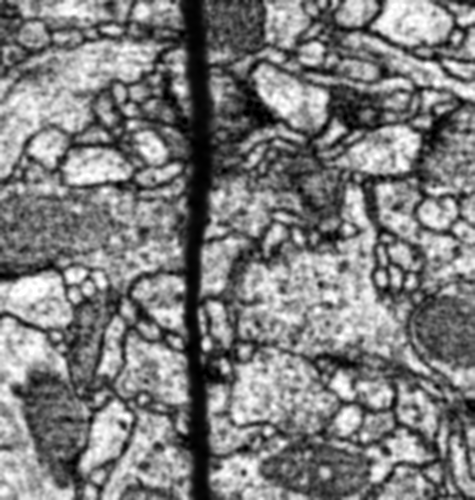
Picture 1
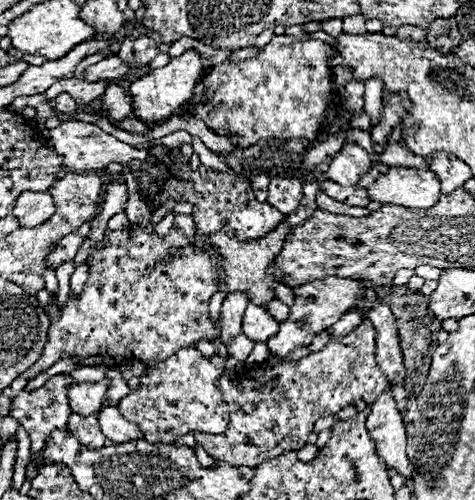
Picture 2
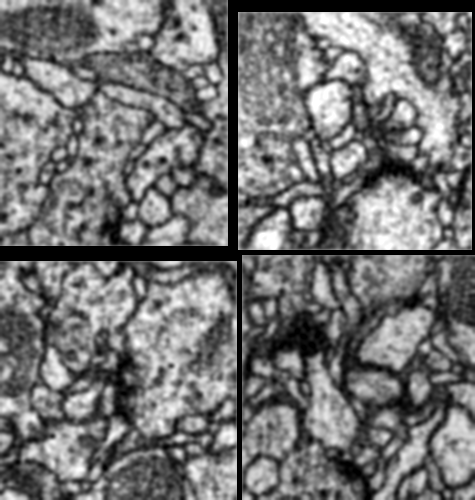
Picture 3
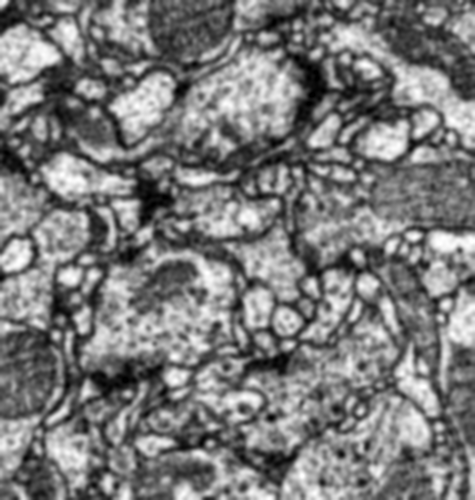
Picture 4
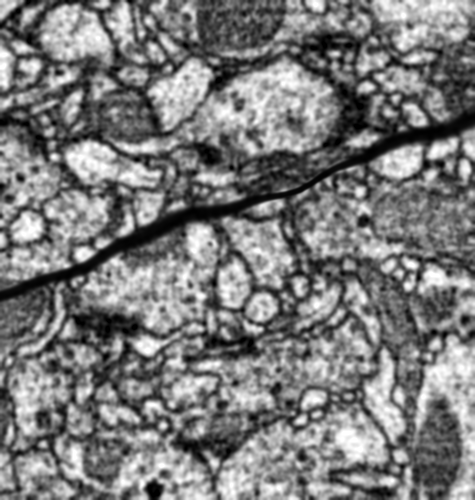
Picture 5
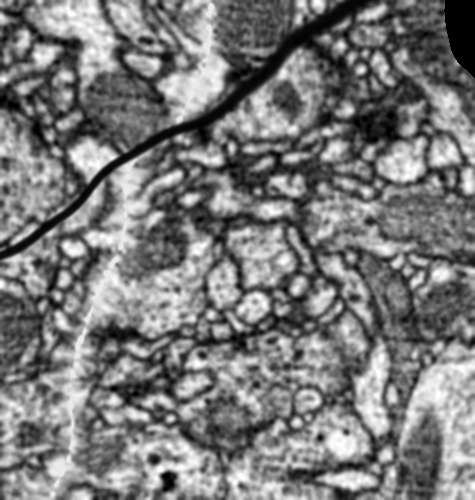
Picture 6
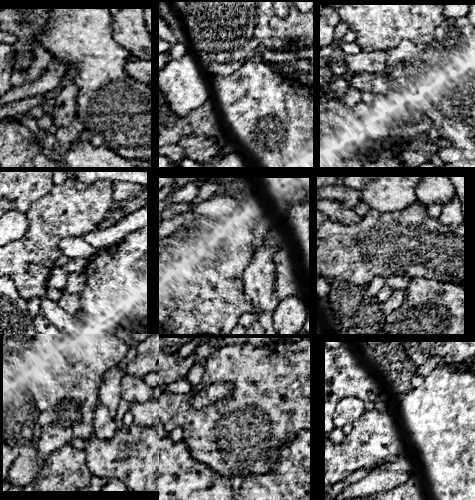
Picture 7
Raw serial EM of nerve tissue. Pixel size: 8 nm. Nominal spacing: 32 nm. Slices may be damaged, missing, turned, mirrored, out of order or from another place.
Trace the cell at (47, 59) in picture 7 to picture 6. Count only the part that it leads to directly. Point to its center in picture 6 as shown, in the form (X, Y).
(16, 47)

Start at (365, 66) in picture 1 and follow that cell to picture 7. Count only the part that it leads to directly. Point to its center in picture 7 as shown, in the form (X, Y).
(146, 71)

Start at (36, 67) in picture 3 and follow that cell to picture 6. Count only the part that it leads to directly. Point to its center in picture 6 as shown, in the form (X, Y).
(369, 383)

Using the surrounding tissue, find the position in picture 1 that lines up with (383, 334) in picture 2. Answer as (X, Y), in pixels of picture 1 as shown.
(116, 342)

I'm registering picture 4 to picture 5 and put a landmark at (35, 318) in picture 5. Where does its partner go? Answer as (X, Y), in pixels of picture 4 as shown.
(51, 384)

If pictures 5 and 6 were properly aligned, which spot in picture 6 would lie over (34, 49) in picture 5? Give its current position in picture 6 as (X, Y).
(18, 20)

